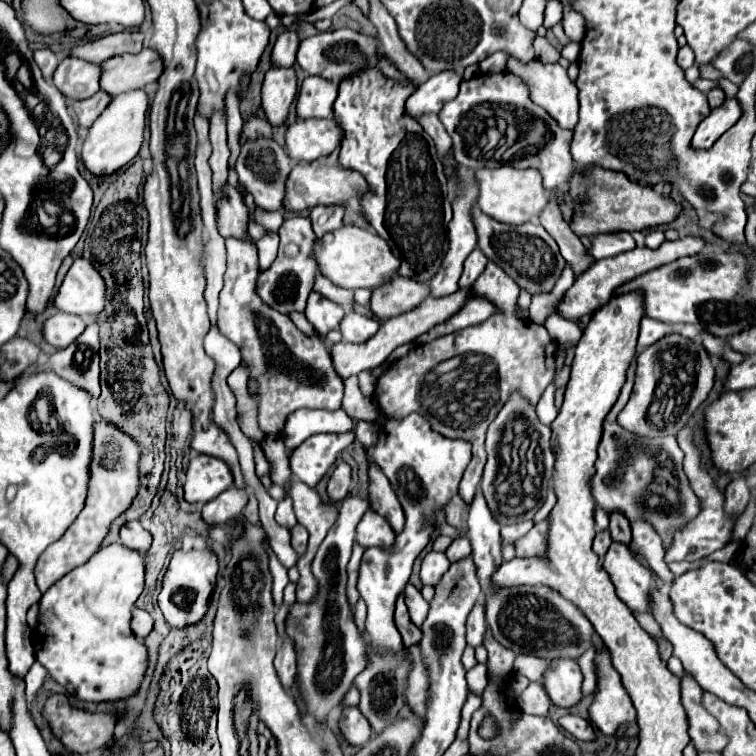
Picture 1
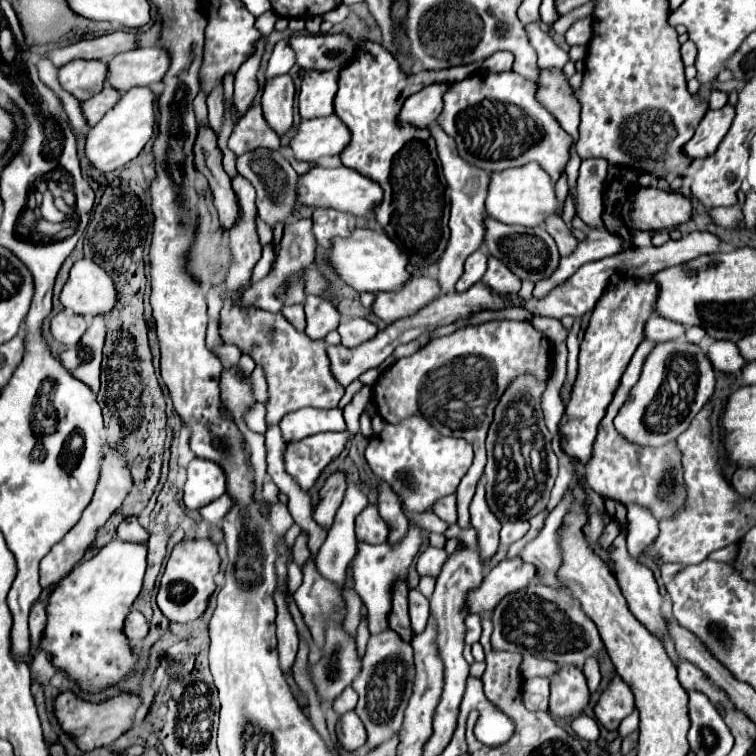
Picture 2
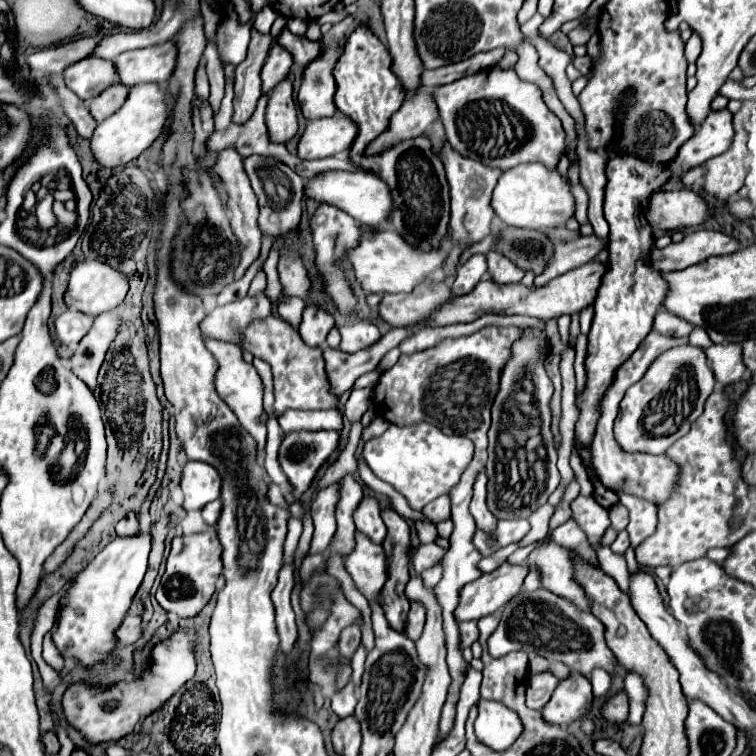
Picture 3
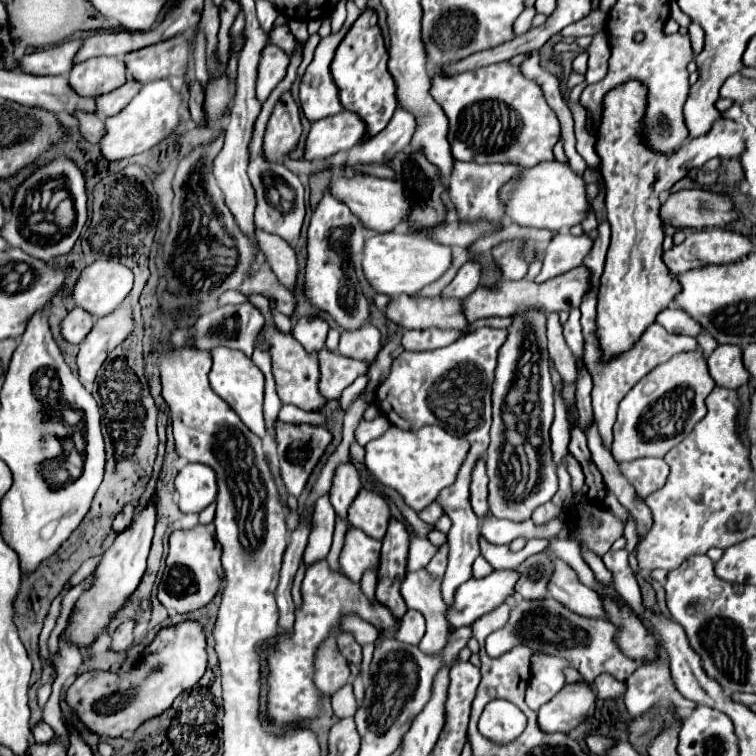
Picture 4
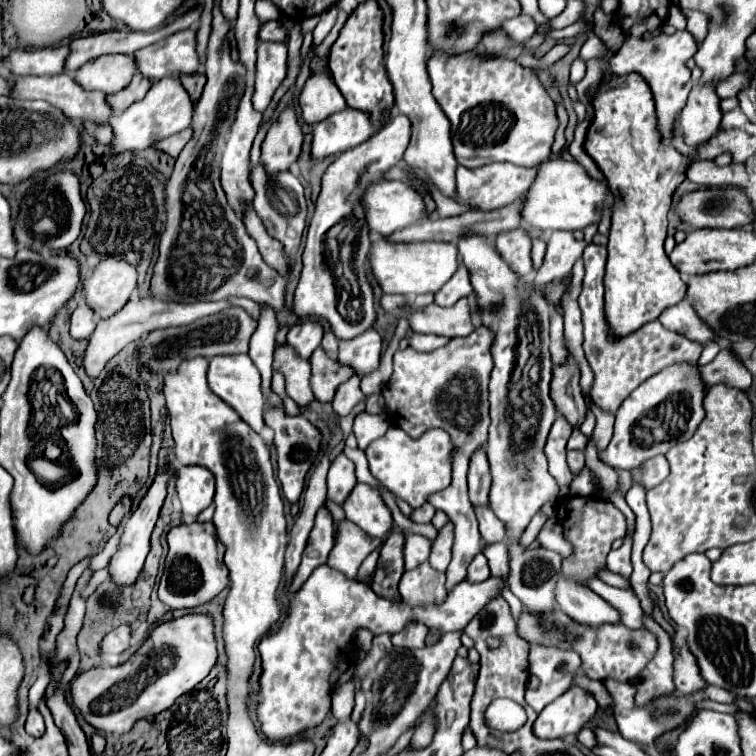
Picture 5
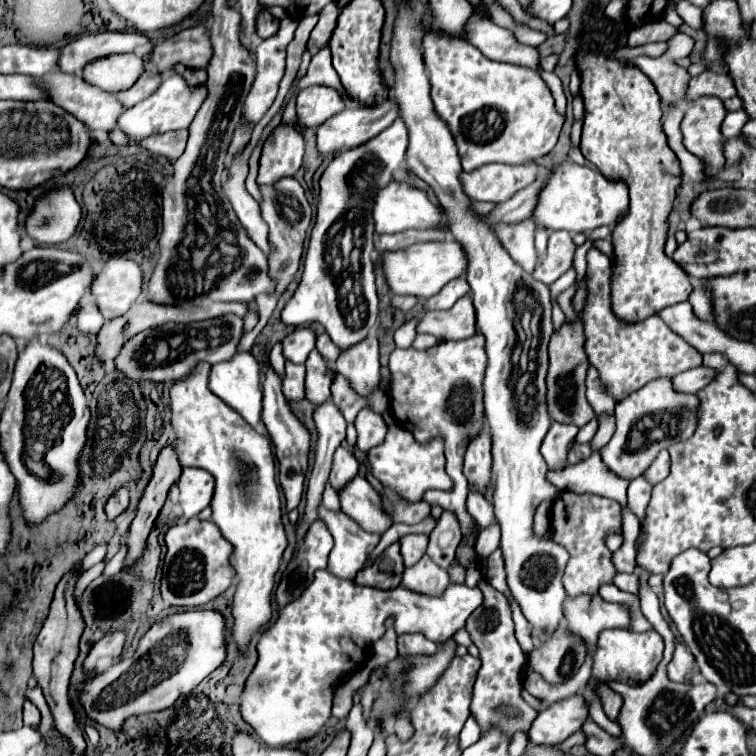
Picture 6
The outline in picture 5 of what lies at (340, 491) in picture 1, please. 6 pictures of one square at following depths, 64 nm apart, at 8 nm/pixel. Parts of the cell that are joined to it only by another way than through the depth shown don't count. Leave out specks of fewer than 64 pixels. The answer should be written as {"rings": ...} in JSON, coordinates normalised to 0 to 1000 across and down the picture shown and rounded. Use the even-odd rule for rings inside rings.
{"rings":[[[426,667],[421,680],[418,680],[418,690],[415,698],[410,704],[405,728],[402,728],[402,741],[397,746],[397,757],[392,757],[392,767],[384,772],[381,783],[389,786],[397,780],[397,775],[402,772],[402,767],[413,759],[413,751],[429,746],[434,741],[434,733],[442,722],[442,698],[439,698],[439,680],[437,675]]]}

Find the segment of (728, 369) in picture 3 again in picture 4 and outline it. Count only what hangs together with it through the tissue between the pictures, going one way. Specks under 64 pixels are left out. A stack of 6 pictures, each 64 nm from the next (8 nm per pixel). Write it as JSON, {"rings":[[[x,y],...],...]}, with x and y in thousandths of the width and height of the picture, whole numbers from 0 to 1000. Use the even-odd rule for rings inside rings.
{"rings":[[[955,455],[937,471],[937,489],[947,511],[968,516],[987,508],[992,500],[989,489],[981,487],[981,463],[968,455]]]}

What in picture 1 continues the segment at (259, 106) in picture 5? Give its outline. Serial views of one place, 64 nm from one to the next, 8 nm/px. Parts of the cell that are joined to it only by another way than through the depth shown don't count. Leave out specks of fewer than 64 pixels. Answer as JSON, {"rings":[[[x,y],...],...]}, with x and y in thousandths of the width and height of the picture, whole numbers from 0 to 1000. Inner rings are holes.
{"rings":[[[373,42],[360,63],[360,85],[362,87],[386,87],[392,82],[394,61],[397,61],[397,50],[392,42]]]}

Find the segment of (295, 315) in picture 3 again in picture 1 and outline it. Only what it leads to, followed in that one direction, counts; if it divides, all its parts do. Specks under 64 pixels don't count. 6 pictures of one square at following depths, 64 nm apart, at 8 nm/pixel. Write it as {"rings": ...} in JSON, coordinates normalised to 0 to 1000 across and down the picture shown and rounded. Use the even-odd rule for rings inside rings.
{"rings":[[[389,413],[389,415],[384,415],[384,423],[386,423],[386,426],[389,426],[405,444],[421,444],[421,439],[418,439],[415,431],[405,423],[402,415],[392,415],[392,413]]]}

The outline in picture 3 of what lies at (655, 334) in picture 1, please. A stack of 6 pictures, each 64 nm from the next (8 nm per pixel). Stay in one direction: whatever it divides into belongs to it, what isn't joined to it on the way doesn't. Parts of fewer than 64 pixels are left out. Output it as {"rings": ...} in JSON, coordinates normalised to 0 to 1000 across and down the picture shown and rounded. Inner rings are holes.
{"rings":[[[870,413],[865,418],[865,429],[862,437],[876,442],[876,444],[889,444],[889,447],[905,447],[915,439],[915,429],[910,429],[907,423],[899,423],[894,418],[889,418],[886,413]]]}

